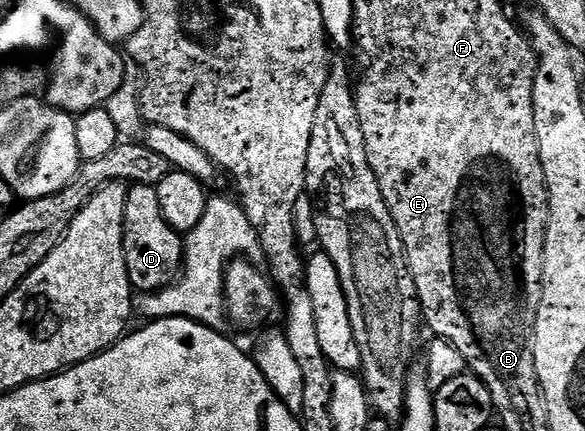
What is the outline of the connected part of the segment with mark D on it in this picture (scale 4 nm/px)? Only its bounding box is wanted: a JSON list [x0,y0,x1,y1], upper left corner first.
[125,186,185,294]

